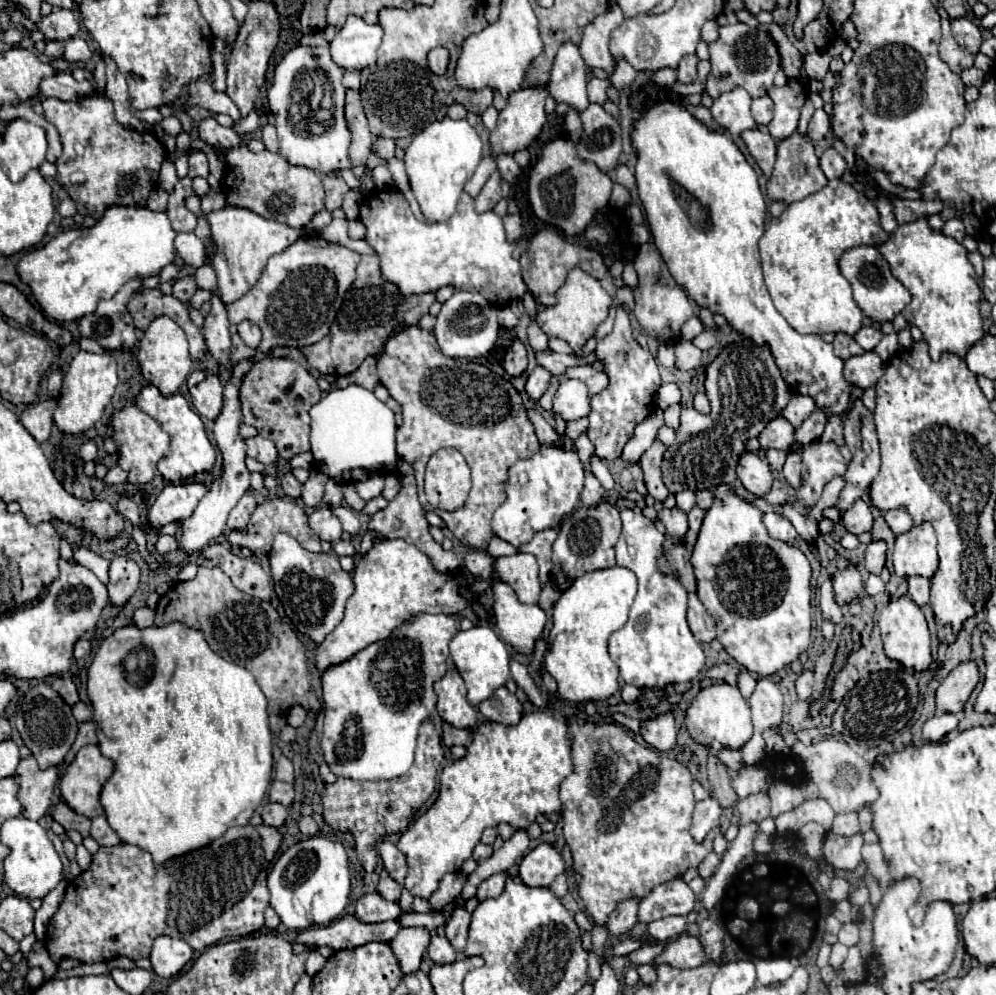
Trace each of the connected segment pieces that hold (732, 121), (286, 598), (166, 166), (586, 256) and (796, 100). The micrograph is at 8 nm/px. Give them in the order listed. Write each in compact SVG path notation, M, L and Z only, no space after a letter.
M734 87L732 91L726 91L718 99L714 99L710 111L716 123L720 123L732 135L740 135L742 131L756 127L756 121L750 115L750 103L752 97L748 95L748 91Z
M278 533L270 551L270 569L276 595L294 627L314 643L322 643L344 619L346 601L354 593L352 577L340 567L334 553L310 553L288 533Z
M166 159L162 163L162 169L160 169L160 187L166 189L166 191L172 191L176 183L178 183L178 175L176 175L174 161L172 159Z
M542 227L532 239L528 249L522 253L520 257L520 265L522 265L522 277L524 283L528 285L530 293L534 295L534 299L542 305L554 305L556 303L556 291L564 285L566 279L566 271L570 271L572 267L582 267L586 273L590 273L596 279L602 279L608 273L608 267L602 261L602 255L598 251L590 251L586 247L568 243L566 237L556 229L556 227Z
M788 79L784 87L770 87L768 97L774 101L774 119L768 129L774 139L786 139L798 127L800 109L808 97L808 89L800 79Z

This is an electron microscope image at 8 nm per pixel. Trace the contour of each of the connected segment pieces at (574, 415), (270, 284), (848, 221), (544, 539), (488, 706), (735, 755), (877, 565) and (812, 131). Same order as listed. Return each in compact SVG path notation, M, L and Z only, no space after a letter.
M564 379L554 397L554 409L564 417L564 421L574 421L590 413L588 387L580 379Z
M302 237L282 253L268 259L258 283L228 305L230 323L250 319L262 329L260 351L278 345L306 347L328 335L332 321L344 301L344 293L354 281L358 253L330 243L322 237Z
M830 179L826 187L808 195L802 201L796 201L786 207L786 211L772 219L766 233L760 239L760 255L764 281L772 295L776 309L788 319L788 323L800 333L848 333L854 335L862 327L862 311L852 299L850 283L842 277L838 269L838 257L856 245L880 245L888 239L888 233L880 227L880 217L876 209L876 199L860 193L854 185L844 183L842 179Z
M540 531L532 537L530 543L520 547L520 551L528 551L538 559L542 585L546 583L548 573L552 571L552 543L556 541L556 537L558 537L558 531Z
M498 687L492 697L478 705L478 709L488 721L496 721L502 725L518 725L524 713L522 703L506 687Z
M720 749L718 753L718 759L726 765L726 767L730 767L730 769L734 769L734 771L740 771L744 765L742 765L742 759L740 759L740 751L728 751L728 749Z
M872 541L866 549L866 569L874 575L880 575L886 563L886 545L882 541Z
M816 109L810 123L808 123L808 137L812 141L820 141L830 133L830 117L826 115L824 109Z

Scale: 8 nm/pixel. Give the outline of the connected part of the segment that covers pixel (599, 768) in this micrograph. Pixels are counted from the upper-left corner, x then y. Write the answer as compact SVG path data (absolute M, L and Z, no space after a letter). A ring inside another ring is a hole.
M570 721L572 759L574 771L560 785L564 839L574 857L574 871L582 875L578 895L582 897L596 927L592 929L592 949L604 961L606 953L606 919L618 905L618 901L634 895L642 899L652 887L680 877L690 867L698 867L700 861L712 851L714 831L708 833L704 843L692 843L690 823L694 811L692 775L676 759L662 755L654 749L642 747L622 725L594 725L586 721ZM594 777L602 777L602 783L594 783Z

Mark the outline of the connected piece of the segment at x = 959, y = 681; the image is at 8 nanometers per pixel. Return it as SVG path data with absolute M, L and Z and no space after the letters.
M976 661L960 663L938 687L936 707L940 711L960 713L964 709L970 693L976 689L978 681L980 681L980 673L978 673Z

